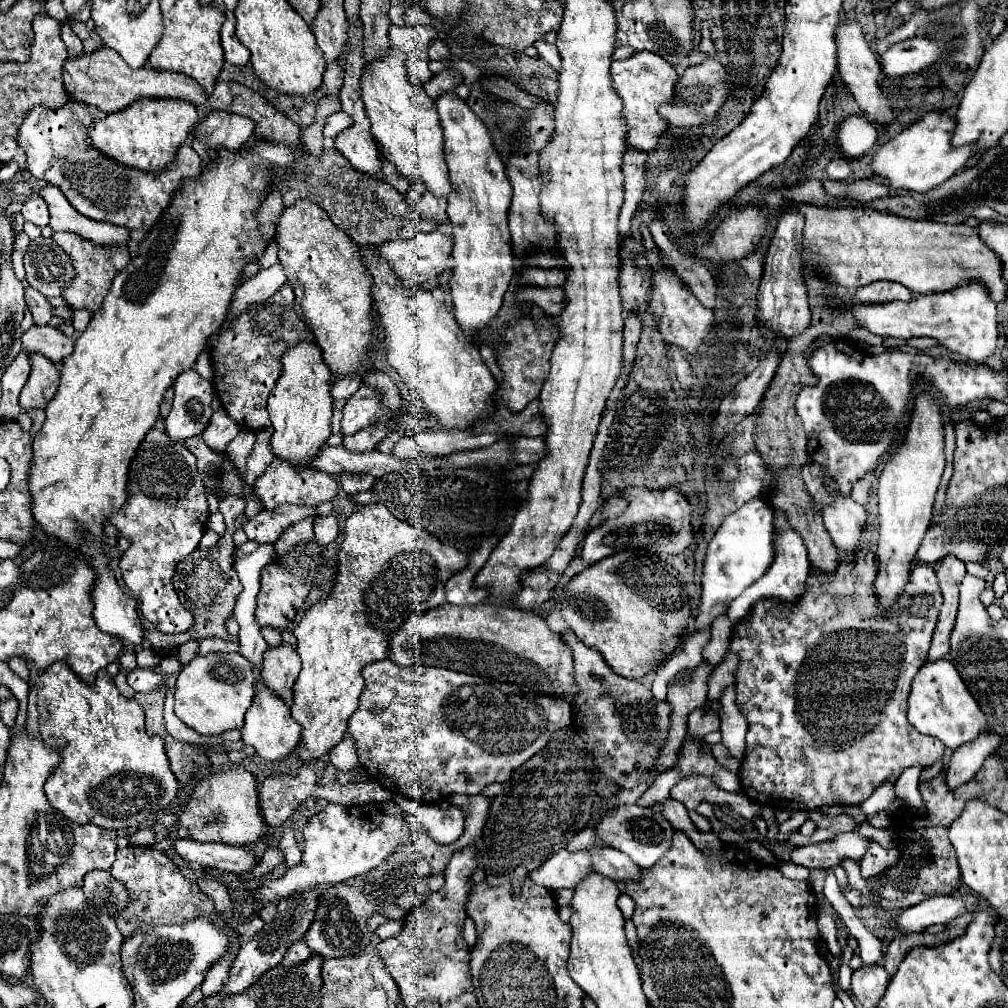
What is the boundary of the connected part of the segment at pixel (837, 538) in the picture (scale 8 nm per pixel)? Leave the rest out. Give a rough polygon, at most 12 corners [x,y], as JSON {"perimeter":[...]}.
{"perimeter":[[836,496],[822,516],[836,548],[860,548],[864,506]]}

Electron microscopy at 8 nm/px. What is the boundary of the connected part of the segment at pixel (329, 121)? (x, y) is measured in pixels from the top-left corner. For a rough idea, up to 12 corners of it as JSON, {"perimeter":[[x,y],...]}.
{"perimeter":[[346,112],[326,118],[324,136],[334,138],[352,126]]}

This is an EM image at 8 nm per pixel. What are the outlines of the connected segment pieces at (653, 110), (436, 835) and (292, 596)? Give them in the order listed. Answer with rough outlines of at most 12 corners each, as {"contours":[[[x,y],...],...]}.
{"contours":[[[654,52],[612,62],[628,146],[650,152],[668,128],[676,70]],[[410,804],[434,842],[456,842],[466,812],[458,806]],[[264,568],[256,622],[284,630],[310,584]]]}

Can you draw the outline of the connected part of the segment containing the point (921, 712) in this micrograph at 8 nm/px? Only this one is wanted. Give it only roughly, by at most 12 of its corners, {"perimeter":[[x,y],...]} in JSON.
{"perimeter":[[946,658],[914,676],[908,720],[952,750],[986,728]]}

